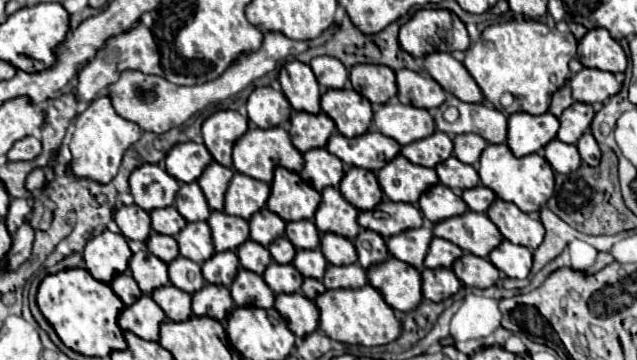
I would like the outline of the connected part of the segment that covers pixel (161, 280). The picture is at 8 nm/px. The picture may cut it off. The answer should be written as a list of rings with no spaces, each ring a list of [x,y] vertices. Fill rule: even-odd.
[[[148,250],[136,252],[130,258],[128,268],[130,268],[130,274],[134,276],[134,280],[138,282],[140,290],[146,296],[150,296],[156,288],[162,288],[162,286],[170,284],[168,266]]]

